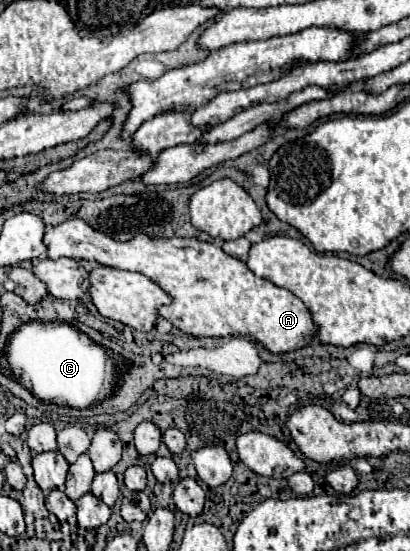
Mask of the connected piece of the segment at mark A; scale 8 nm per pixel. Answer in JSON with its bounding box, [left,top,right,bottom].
[44,218,318,354]

